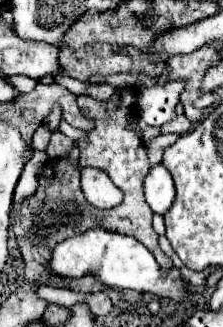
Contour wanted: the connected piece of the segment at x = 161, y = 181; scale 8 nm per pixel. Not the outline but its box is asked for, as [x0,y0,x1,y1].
[144,163,174,215]

